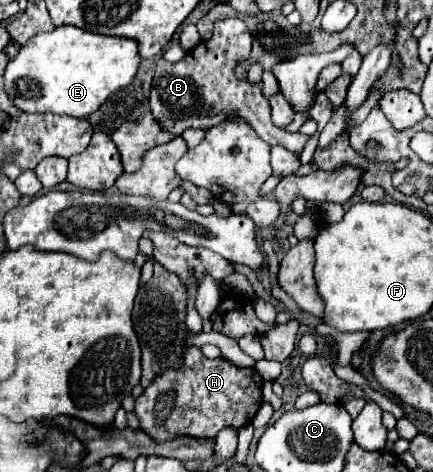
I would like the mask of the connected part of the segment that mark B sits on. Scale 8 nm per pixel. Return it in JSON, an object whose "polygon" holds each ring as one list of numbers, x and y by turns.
{"polygon":[[226,18,216,22,212,38,200,42,194,50,186,54,184,60,176,64,158,60,150,90,150,108,154,118,162,124,162,128,180,136,190,126,212,128,222,120,222,116,238,114,270,146,280,144,286,150,300,154,312,136,276,128,270,122,270,104,262,96,262,84,252,86,248,80,238,80,234,76,234,66,250,54,250,46,252,46,252,36,246,24,240,18]]}

